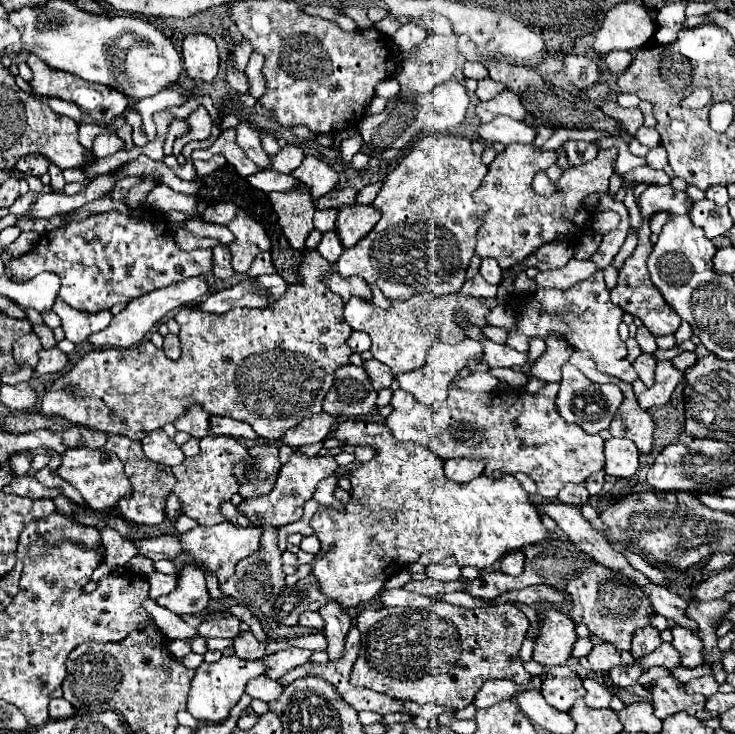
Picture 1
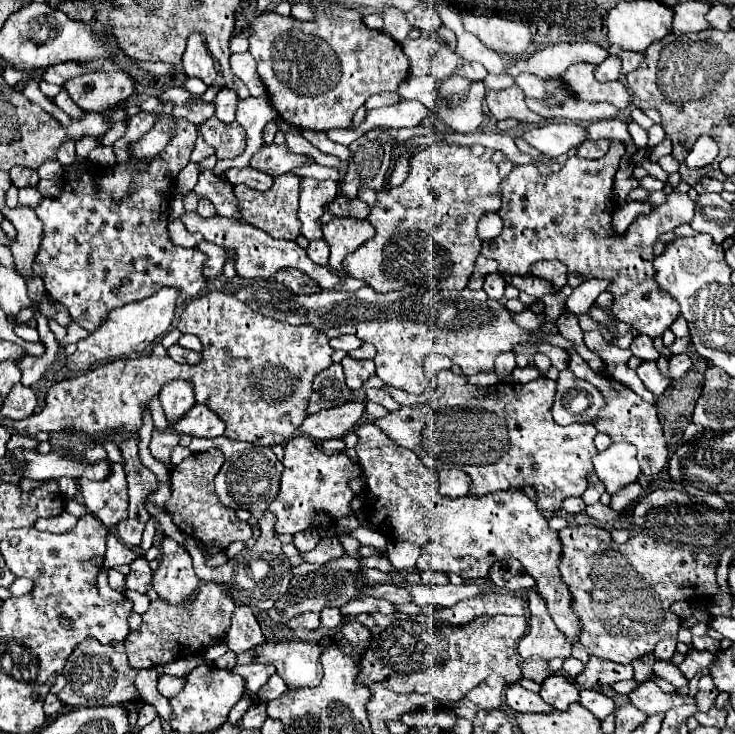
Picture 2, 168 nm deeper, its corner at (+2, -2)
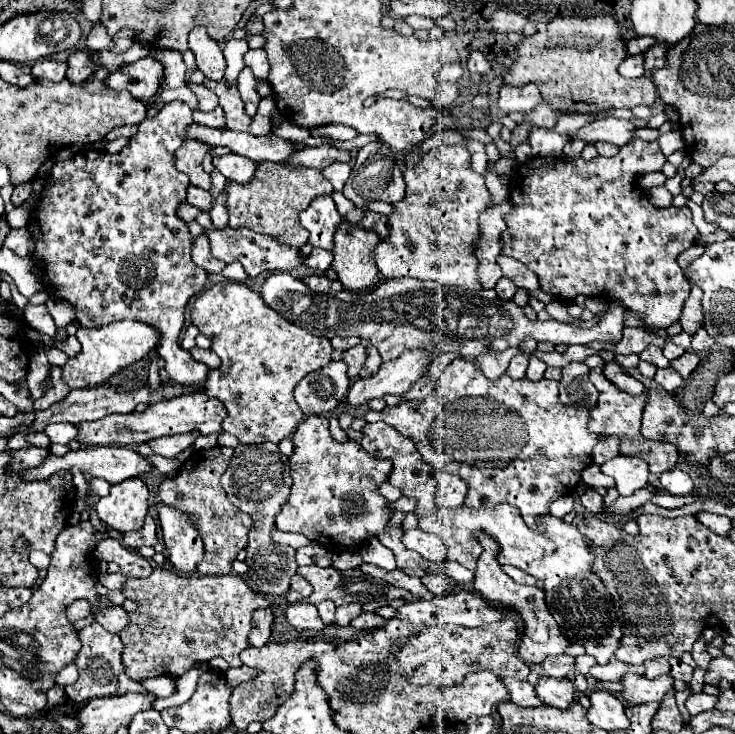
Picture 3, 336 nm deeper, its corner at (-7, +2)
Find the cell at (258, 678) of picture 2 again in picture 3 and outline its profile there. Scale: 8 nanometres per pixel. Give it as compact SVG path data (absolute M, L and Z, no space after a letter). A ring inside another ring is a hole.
M246 665L236 667L236 669L230 667L230 669L224 673L224 677L226 677L226 681L228 681L230 687L238 687L240 683L250 681L250 679L254 679L254 675L258 675L258 671L256 671L254 667L246 667Z

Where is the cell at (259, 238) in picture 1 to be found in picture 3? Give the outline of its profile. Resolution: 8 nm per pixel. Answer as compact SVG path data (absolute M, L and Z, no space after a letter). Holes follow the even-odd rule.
M188 141L184 143L184 147L180 147L176 151L176 167L180 171L184 171L188 177L190 177L190 185L196 185L196 187L202 187L206 191L212 189L212 179L210 179L210 173L206 173L202 169L202 159L204 155L210 151L210 145L206 143L200 143L200 141Z

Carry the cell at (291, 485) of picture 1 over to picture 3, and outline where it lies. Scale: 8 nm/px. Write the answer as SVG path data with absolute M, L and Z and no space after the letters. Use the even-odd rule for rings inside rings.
M310 415L304 419L292 435L292 443L294 453L290 457L290 467L294 483L284 509L276 517L276 527L280 531L302 533L310 541L320 541L320 545L336 551L352 551L358 543L364 543L368 535L376 535L380 543L396 555L398 569L422 567L432 573L442 573L440 563L426 561L402 545L400 527L386 531L390 519L388 503L376 489L390 477L390 459L374 459L354 441L336 443L330 437L328 419L324 415Z

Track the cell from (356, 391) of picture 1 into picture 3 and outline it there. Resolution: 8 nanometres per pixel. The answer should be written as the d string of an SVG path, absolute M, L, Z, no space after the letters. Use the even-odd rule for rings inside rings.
M332 361L318 371L308 373L294 389L294 397L304 415L326 415L348 393L350 379L344 361Z

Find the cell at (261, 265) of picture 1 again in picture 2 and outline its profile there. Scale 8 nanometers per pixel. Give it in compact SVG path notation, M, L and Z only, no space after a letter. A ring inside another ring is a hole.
M185 213L181 217L183 225L187 227L187 231L191 233L201 233L205 241L209 243L215 243L219 247L223 247L225 251L235 251L235 269L237 269L237 275L243 277L243 279L253 279L253 277L271 277L275 275L277 271L281 269L299 269L303 271L305 275L309 275L313 281L317 281L323 289L331 289L341 283L341 279L331 273L329 269L321 267L321 265L315 265L307 259L307 253L305 249L301 249L295 241L285 241L285 239L273 239L271 235L267 235L265 231L259 231L257 227L251 227L247 223L241 223L239 219L227 219L227 217L211 217L211 219L203 219L199 213Z

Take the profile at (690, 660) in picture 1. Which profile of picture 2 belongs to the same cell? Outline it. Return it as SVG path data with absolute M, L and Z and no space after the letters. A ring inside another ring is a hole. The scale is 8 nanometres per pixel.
M691 649L691 651L687 653L687 659L679 665L679 669L681 669L681 673L683 673L687 679L693 679L697 673L701 673L701 671L707 669L707 667L711 667L713 661L715 661L715 655L713 655L713 653Z

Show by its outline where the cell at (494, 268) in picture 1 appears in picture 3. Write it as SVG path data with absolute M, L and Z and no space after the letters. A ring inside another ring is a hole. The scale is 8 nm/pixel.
M502 277L502 279L496 283L494 291L498 293L500 299L512 299L514 293L516 293L516 285L514 285L510 279L504 279L504 277Z

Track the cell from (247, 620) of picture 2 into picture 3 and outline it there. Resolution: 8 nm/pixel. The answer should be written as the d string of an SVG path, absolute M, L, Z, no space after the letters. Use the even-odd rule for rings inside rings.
M256 609L252 613L252 631L248 635L248 643L262 647L270 639L270 625L272 625L272 611L270 609Z

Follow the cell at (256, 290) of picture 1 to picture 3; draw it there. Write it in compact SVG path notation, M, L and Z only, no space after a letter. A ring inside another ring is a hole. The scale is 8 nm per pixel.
M274 273L264 285L260 297L268 307L280 313L290 323L318 335L318 337L360 337L368 339L378 351L382 361L398 359L404 351L440 345L446 353L458 353L466 359L474 359L484 353L502 353L508 347L518 347L524 339L546 341L552 345L564 343L592 343L592 341L618 341L624 329L624 311L618 299L608 301L608 311L594 329L578 329L570 323L530 321L522 307L514 301L504 301L494 289L468 291L462 287L448 287L432 281L416 279L386 279L372 289L354 293L348 289L336 295L316 295L300 279L290 273Z

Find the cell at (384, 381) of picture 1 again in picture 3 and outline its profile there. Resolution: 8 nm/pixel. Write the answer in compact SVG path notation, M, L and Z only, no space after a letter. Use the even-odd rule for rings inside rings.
M356 345L356 347L348 349L348 351L344 351L344 361L348 363L348 377L352 381L356 381L360 377L360 369L364 367L366 357L368 357L368 353L366 353L366 349L362 345Z

